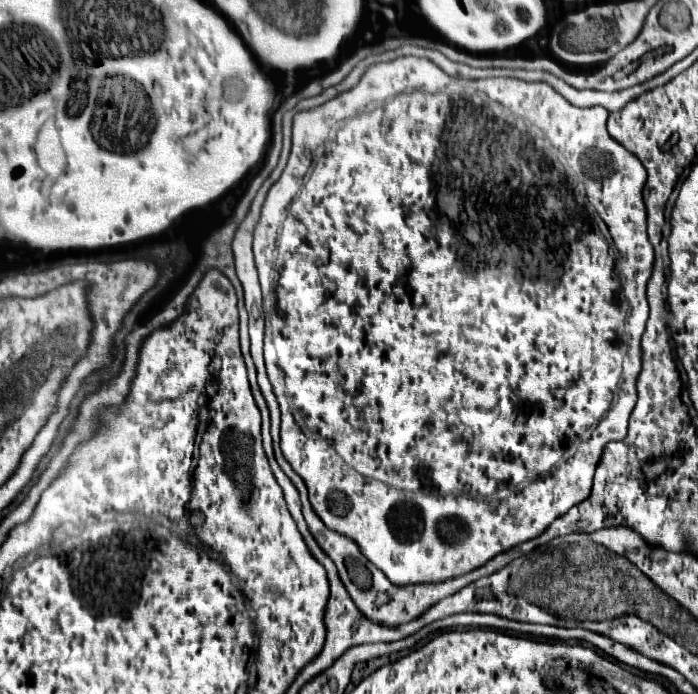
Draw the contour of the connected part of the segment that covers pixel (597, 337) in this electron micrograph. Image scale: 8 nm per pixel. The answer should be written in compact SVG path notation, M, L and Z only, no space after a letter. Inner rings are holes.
M436 70L436 86L432 90L444 88L446 92L422 92L418 88L416 90L410 88L410 92L408 92L406 88L402 90L402 82L394 82L394 86L390 86L390 78L386 78L386 88L376 90L376 92L370 90L370 98L366 96L368 86L366 86L366 90L362 86L360 88L356 86L352 92L344 92L338 98L334 98L334 100L330 100L330 102L326 102L318 108L298 112L294 116L294 122L292 122L292 152L290 152L288 164L286 164L282 176L278 178L278 182L268 190L266 202L262 206L262 216L260 216L258 226L254 230L254 256L256 256L256 268L258 274L260 274L260 286L262 296L264 296L264 314L270 322L274 346L276 346L276 352L278 352L278 358L276 358L276 354L268 354L268 356L264 356L264 361L268 379L273 386L281 411L281 450L284 452L286 460L290 462L290 466L294 468L294 472L306 482L310 504L312 504L314 512L322 518L322 522L328 528L350 536L360 546L362 554L376 568L380 568L392 584L398 584L398 586L420 584L420 582L442 582L446 578L466 574L466 572L486 564L496 554L506 552L506 550L510 550L510 548L514 548L514 546L518 546L526 540L540 536L546 530L546 526L550 526L550 522L554 522L558 516L568 512L578 502L586 500L586 496L590 494L590 488L592 488L592 478L594 478L594 470L596 470L596 464L600 460L602 448L608 442L618 442L626 436L628 418L630 418L632 408L636 406L636 378L638 378L638 372L640 372L640 352L642 352L640 350L640 338L644 334L646 320L648 320L646 284L652 276L654 250L652 250L652 244L648 242L646 206L642 202L642 188L646 184L646 170L638 162L638 158L634 158L634 154L630 154L624 146L620 146L616 140L610 138L610 134L606 130L606 118L608 118L606 110L602 106L594 106L594 108L572 106L568 100L564 100L560 94L554 92L554 88L550 88L544 82L524 82L524 80L514 80L514 78L500 78L498 80L498 94L488 92L486 96L474 94L474 90L470 90L468 86L460 86L460 84L456 86L456 84L458 84L456 78L444 76L440 70ZM584 196L590 198L592 204L594 204L589 214L586 210L586 204L584 204ZM438 202L452 202L452 220L438 206Z

